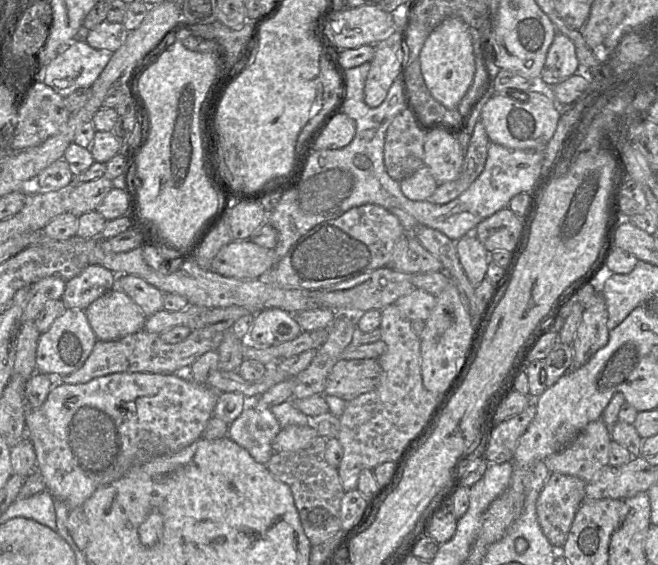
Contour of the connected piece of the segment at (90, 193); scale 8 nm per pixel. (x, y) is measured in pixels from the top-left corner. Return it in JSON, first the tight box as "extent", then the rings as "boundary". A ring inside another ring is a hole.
{"extent":[64,177,115,217],"boundary":[[[100,177],[84,183],[73,183],[65,191],[64,207],[66,212],[79,217],[84,213],[96,211],[97,206],[114,186],[115,183],[107,177]]]}

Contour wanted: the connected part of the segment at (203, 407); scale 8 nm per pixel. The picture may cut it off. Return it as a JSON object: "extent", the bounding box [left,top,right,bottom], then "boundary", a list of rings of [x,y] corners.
{"extent":[26,373,220,509],"boundary":[[[112,373],[81,384],[56,384],[45,402],[37,409],[26,412],[27,437],[31,440],[37,458],[37,470],[45,480],[46,490],[65,502],[70,509],[80,507],[101,486],[110,484],[125,475],[131,468],[156,457],[170,455],[189,446],[202,436],[208,420],[213,415],[220,392],[206,385],[193,382],[185,374]]]}

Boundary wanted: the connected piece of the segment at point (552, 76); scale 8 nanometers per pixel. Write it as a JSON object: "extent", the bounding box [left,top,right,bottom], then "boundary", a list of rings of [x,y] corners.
{"extent":[541,33,579,86],"boundary":[[[556,33],[548,49],[541,79],[550,86],[555,86],[574,75],[579,61],[573,42],[565,35]]]}

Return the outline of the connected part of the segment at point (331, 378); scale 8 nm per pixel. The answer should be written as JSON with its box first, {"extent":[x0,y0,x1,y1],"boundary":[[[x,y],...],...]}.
{"extent":[323,359,380,401],"boundary":[[[377,359],[339,360],[327,376],[323,394],[350,401],[373,391],[379,384],[380,375]]]}

